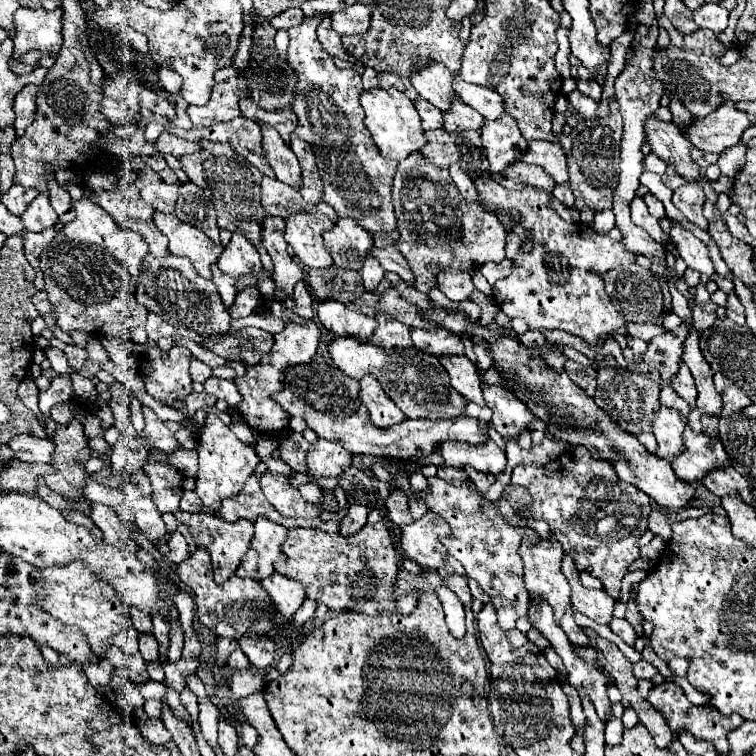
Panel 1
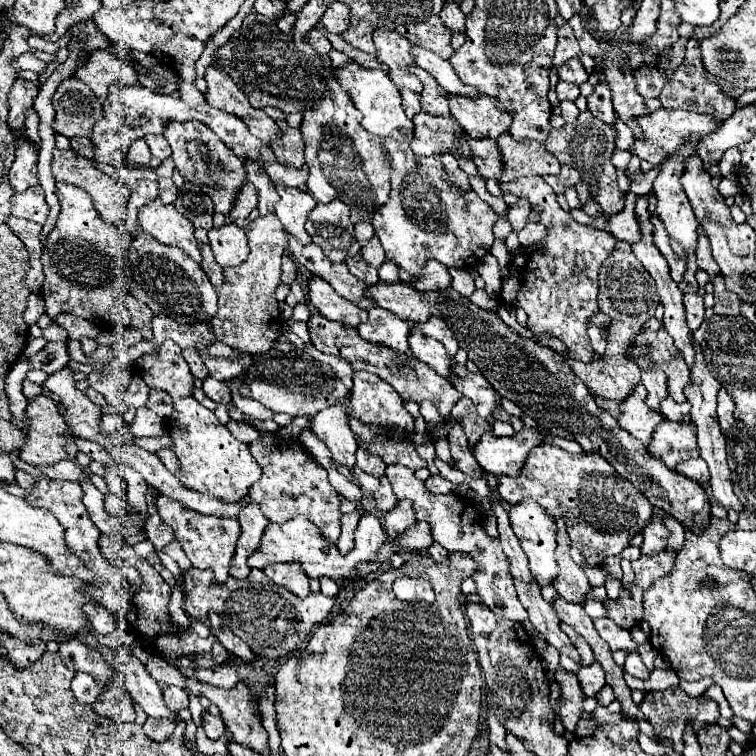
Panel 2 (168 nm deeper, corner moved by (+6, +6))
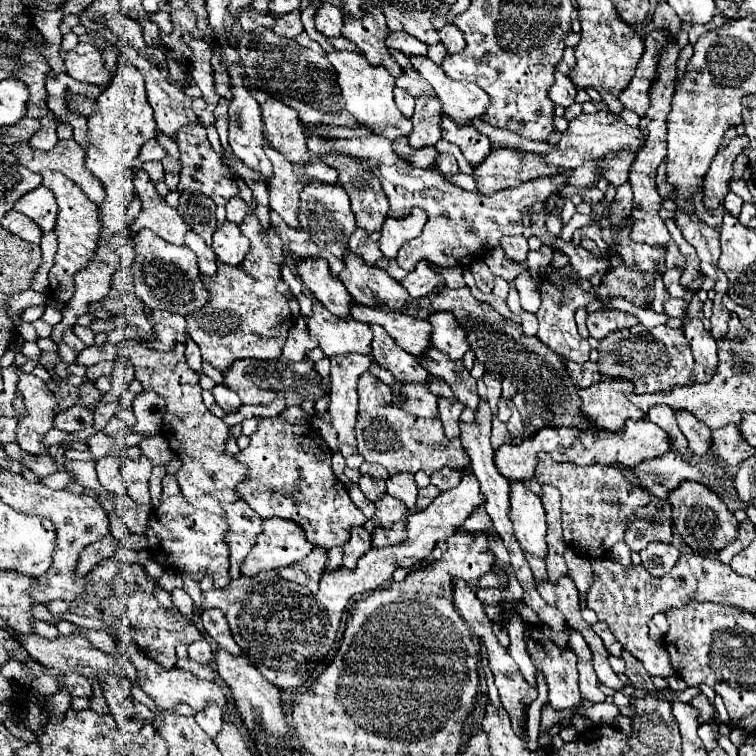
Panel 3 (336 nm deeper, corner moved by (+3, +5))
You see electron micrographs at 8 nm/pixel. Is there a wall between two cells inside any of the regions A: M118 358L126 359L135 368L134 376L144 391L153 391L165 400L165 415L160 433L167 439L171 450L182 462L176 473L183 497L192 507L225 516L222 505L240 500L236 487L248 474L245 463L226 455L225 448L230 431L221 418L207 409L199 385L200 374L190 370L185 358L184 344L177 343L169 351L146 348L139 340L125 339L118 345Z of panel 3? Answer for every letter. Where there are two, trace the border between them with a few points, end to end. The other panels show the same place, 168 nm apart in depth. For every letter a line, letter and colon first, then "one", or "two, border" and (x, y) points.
A: one

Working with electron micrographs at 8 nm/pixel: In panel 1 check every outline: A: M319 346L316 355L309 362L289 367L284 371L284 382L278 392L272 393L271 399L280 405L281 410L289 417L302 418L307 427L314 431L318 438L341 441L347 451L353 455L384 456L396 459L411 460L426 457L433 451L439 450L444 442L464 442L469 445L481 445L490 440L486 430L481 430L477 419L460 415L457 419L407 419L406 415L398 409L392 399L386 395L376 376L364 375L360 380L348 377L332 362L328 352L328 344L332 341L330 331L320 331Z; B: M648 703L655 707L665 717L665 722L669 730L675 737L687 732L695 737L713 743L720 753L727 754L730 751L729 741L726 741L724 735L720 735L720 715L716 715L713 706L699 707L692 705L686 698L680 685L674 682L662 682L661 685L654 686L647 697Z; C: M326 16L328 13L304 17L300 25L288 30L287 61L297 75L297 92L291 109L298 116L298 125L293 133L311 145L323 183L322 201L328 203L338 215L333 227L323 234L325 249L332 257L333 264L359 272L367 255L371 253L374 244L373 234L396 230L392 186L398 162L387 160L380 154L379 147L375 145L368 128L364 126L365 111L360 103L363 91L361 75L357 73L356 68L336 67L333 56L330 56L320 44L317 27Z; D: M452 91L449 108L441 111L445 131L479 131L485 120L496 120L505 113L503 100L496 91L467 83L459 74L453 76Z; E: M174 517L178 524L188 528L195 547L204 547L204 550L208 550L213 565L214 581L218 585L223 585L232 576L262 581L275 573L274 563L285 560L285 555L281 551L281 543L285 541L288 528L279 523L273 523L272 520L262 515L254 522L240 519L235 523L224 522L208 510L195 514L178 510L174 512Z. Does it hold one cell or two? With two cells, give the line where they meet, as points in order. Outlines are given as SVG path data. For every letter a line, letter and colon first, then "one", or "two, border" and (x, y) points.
A: two, border (359, 380), (358, 399), (377, 426), (386, 427), (406, 417)
B: one
C: two, border (338, 217), (350, 216), (365, 230), (373, 233)
D: two, border (454, 95), (475, 109), (484, 120)
E: two, border (253, 522), (251, 541), (248, 544), (247, 551), (237, 565), (235, 575)

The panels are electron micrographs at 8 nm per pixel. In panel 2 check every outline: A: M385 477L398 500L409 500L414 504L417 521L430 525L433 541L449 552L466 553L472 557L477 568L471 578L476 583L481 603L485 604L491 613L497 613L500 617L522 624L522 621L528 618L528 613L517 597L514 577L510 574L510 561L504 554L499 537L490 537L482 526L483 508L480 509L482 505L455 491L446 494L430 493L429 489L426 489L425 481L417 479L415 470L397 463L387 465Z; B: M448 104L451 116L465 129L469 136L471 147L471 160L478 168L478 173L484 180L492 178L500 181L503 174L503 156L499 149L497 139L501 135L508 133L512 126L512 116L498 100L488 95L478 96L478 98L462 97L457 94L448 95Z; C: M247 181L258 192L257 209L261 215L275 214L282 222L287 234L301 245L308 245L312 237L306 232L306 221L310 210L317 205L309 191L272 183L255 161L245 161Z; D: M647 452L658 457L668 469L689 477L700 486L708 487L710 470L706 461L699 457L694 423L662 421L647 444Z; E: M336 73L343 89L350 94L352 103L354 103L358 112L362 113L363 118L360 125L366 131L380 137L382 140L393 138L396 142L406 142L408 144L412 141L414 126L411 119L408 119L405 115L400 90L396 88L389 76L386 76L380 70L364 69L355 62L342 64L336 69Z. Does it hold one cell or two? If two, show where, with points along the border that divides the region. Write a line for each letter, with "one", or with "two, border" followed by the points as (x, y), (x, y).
A: one
B: two, border (469, 138), (494, 138), (496, 140)
C: two, border (275, 184), (278, 199), (273, 204), (274, 213)
D: two, border (698, 457), (682, 460), (674, 467), (675, 469)
E: one

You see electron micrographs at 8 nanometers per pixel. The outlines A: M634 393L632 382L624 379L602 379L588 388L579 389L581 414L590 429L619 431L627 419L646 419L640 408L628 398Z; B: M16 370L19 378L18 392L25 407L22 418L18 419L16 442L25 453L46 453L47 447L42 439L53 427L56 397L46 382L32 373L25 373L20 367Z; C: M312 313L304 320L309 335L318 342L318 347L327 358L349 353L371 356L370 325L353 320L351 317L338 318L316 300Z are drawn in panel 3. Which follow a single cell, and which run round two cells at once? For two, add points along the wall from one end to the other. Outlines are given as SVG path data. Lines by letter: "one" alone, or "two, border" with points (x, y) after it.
A: one
B: one
C: one

